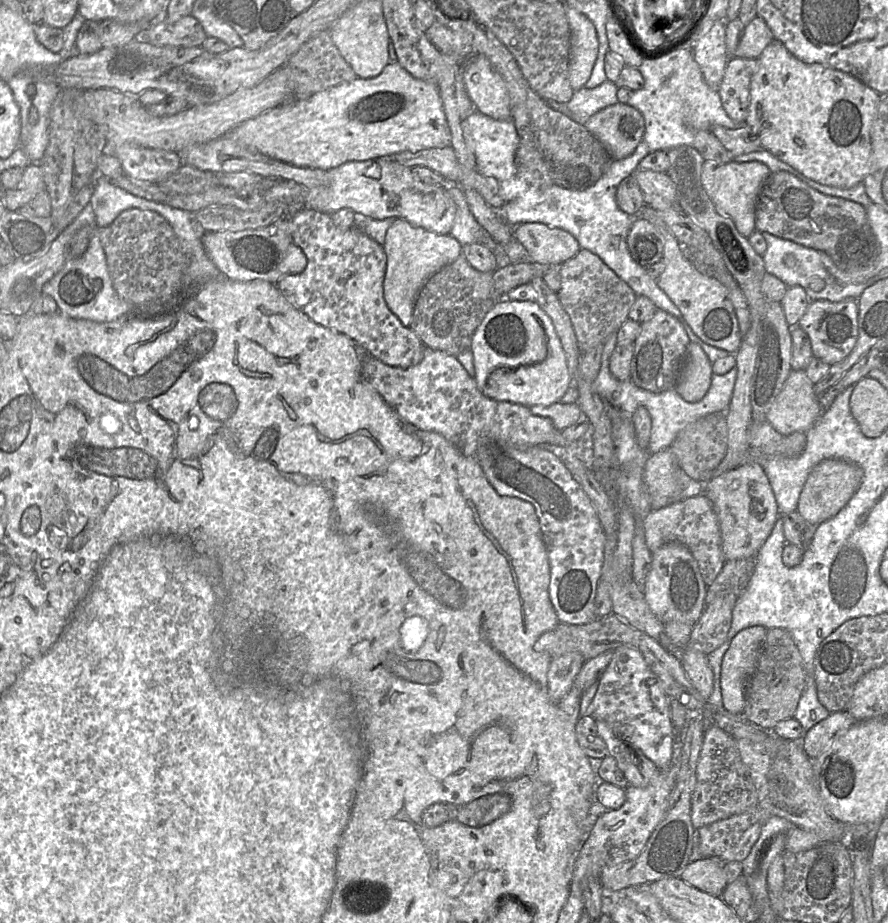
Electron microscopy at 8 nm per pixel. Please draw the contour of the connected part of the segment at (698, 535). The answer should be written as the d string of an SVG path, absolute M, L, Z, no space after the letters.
M704 494L675 501L657 510L651 510L643 520L645 541L650 552L668 542L685 545L697 561L706 586L717 577L725 562L717 515L712 502Z

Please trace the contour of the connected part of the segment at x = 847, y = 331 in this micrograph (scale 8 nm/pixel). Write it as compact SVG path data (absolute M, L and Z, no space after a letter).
M858 300L811 301L797 324L808 335L814 357L830 366L845 359L853 350L858 337Z

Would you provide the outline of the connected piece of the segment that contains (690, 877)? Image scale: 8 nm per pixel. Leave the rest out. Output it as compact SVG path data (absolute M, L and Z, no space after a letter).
M710 858L691 861L683 870L681 878L689 885L716 897L721 897L727 885L726 874Z

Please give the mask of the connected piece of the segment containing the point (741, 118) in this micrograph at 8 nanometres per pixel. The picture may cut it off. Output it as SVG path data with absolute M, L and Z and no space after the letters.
M730 57L718 87L722 107L737 125L743 125L747 117L750 81L755 69L756 59Z

